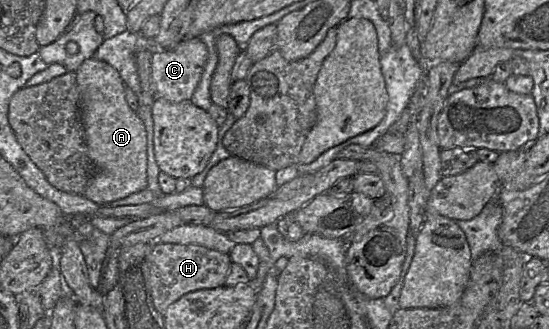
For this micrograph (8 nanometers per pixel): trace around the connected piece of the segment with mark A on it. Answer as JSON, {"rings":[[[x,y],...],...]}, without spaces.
{"rings":[[[87,58],[75,71],[79,107],[94,173],[83,196],[106,205],[147,188],[147,132],[125,98],[125,85],[110,64]]]}

